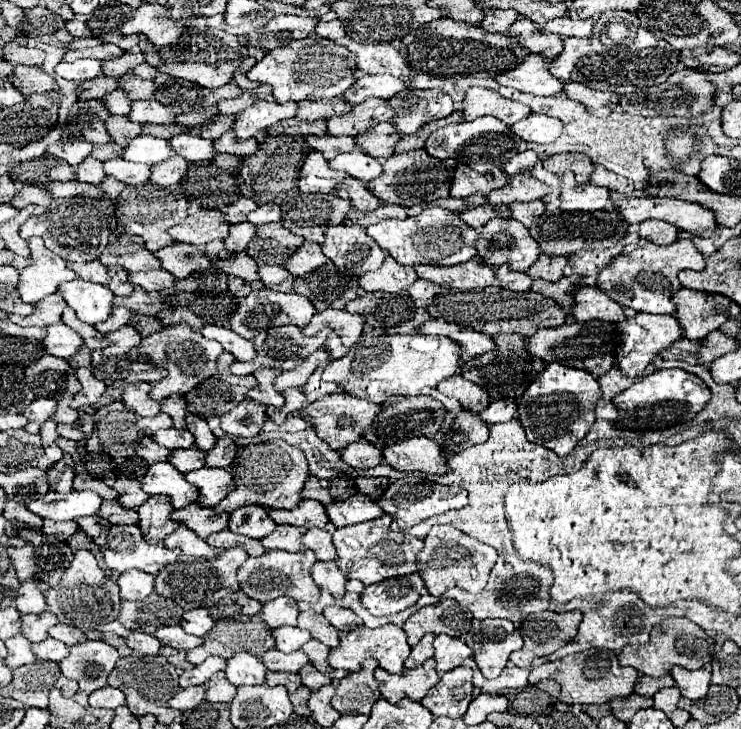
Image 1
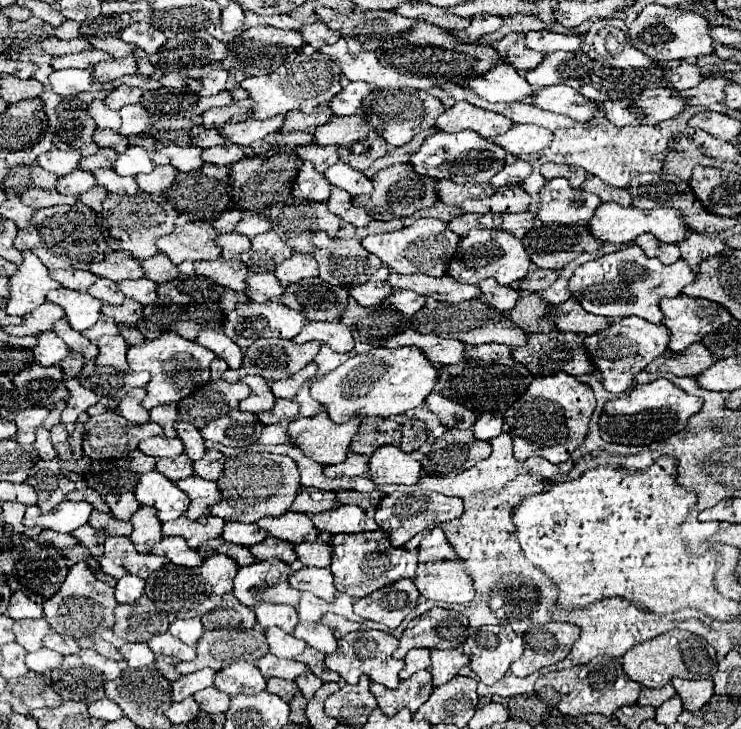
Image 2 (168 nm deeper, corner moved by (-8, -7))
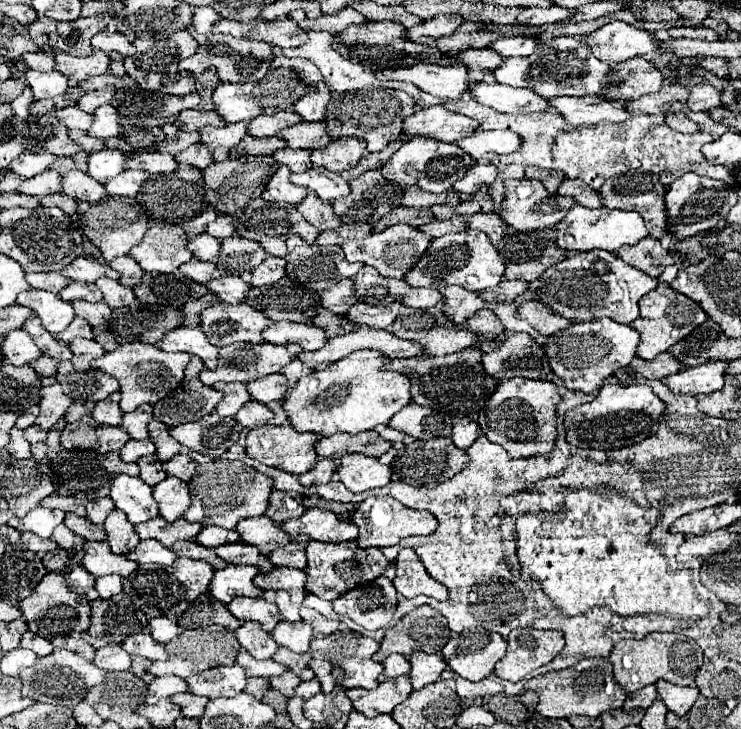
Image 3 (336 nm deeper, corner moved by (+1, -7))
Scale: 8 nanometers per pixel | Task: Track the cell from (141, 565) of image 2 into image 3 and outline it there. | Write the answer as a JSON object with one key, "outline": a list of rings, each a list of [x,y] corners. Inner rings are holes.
{"outline":[[[85,542],[83,544],[85,556],[81,564],[95,576],[103,574],[119,574],[129,576],[137,570],[137,564],[127,560],[127,556],[115,556],[111,548],[107,548],[107,542]]]}

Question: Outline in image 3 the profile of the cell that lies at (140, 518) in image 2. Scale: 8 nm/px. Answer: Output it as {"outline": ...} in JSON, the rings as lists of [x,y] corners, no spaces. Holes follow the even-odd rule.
{"outline":[[[113,510],[107,516],[103,528],[107,534],[107,544],[111,546],[113,554],[127,554],[131,552],[131,548],[135,548],[135,544],[139,544],[139,538],[135,536],[131,522],[119,510]]]}

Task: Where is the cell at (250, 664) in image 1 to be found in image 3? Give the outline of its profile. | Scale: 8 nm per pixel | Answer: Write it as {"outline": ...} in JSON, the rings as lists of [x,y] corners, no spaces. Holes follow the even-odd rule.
{"outline":[[[233,664],[233,666],[209,668],[205,672],[185,678],[185,682],[189,684],[189,692],[213,700],[213,698],[221,698],[221,696],[231,698],[231,696],[243,692],[247,676],[243,672],[243,668]]]}

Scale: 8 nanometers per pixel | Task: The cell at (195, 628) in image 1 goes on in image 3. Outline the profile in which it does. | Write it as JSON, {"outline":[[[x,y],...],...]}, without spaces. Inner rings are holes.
{"outline":[[[165,616],[161,618],[153,618],[147,622],[147,630],[151,634],[151,638],[159,644],[167,644],[171,638],[177,636],[177,622],[169,620]]]}

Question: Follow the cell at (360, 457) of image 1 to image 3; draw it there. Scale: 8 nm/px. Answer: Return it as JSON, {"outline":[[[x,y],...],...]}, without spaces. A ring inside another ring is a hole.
{"outline":[[[319,458],[309,472],[299,474],[299,482],[305,488],[309,488],[313,484],[327,484],[333,474],[335,474],[335,462],[329,462],[325,458]]]}

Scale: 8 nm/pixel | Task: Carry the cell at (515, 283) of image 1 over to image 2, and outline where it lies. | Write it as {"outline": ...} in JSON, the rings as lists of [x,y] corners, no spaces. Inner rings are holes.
{"outline":[[[494,278],[482,280],[478,286],[482,290],[482,300],[488,306],[500,308],[502,312],[512,310],[516,306],[516,302],[520,300],[520,292],[518,290],[514,290],[510,286],[504,286],[504,284],[498,284]]]}

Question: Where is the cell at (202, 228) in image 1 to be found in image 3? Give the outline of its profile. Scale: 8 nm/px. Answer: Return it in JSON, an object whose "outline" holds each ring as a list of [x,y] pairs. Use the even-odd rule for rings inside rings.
{"outline":[[[151,222],[143,240],[131,248],[129,256],[143,268],[143,272],[171,274],[193,256],[187,252],[187,236],[179,224]]]}

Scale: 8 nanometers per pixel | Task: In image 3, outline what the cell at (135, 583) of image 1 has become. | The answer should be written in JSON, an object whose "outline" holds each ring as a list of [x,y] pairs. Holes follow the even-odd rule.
{"outline":[[[119,574],[99,576],[99,578],[95,580],[95,590],[99,592],[99,598],[103,598],[103,600],[119,594],[121,588],[123,588],[123,582],[121,582],[121,576],[119,576]]]}

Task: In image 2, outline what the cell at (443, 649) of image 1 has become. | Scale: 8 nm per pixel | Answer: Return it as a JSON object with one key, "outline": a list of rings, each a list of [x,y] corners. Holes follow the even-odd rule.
{"outline":[[[456,648],[432,650],[430,658],[432,658],[432,666],[430,666],[432,682],[436,686],[446,684],[448,680],[452,680],[460,672],[460,668],[470,664],[470,658],[466,654],[462,654],[460,650],[456,650]]]}

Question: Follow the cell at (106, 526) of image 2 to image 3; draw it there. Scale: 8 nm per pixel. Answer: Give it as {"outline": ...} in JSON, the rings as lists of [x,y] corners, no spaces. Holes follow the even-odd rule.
{"outline":[[[65,514],[63,524],[75,532],[77,536],[81,536],[83,540],[105,540],[105,530],[103,526],[97,526],[93,522],[89,522],[87,518],[81,518],[77,514]]]}

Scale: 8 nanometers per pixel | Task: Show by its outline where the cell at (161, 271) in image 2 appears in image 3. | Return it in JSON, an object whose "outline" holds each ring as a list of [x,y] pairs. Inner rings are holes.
{"outline":[[[121,256],[121,258],[115,258],[111,262],[107,262],[107,266],[111,266],[113,270],[117,270],[121,274],[119,278],[119,284],[123,286],[137,286],[141,282],[141,276],[143,276],[143,270],[139,268],[139,264],[135,264],[135,260],[131,260],[131,256]]]}

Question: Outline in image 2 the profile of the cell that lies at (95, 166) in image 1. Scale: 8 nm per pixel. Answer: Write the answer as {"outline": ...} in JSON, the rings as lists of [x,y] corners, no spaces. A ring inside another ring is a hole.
{"outline":[[[76,170],[70,176],[62,176],[58,180],[56,190],[62,194],[72,194],[72,196],[80,196],[88,190],[92,190],[96,186],[96,178],[92,172],[84,172],[84,170]]]}

